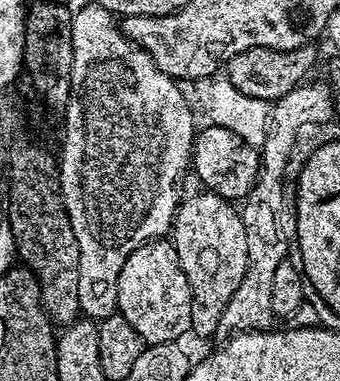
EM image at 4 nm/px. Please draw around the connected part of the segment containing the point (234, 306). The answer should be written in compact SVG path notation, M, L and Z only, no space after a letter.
M273 186L264 187L263 197L267 201L247 199L241 205L241 216L247 240L247 270L245 279L241 279L241 287L233 291L233 299L229 299L215 328L215 333L218 336L221 335L220 338L223 339L236 333L270 330L271 320L276 320L277 317L277 314L271 310L273 307L273 275L281 271L282 265L279 264L287 257L287 244L292 244L295 236L295 219L290 204L278 205L277 202L271 201L275 197Z

